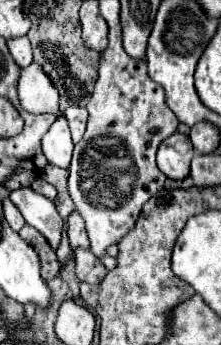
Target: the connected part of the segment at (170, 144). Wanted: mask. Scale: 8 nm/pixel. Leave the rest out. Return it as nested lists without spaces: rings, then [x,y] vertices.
[[[175,133],[167,137],[157,151],[157,167],[169,179],[185,179],[193,159],[193,145],[187,135]]]

